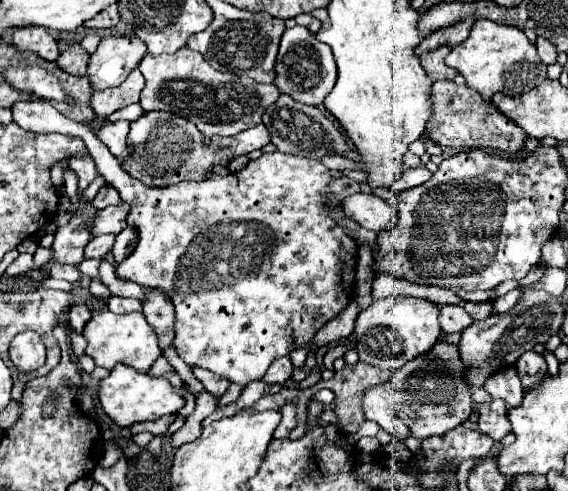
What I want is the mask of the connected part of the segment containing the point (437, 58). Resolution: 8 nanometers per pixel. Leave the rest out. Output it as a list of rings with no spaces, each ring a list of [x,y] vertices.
[[[438,47],[436,51],[428,51],[426,55],[420,57],[422,67],[426,67],[426,75],[432,77],[434,81],[438,81],[438,79],[452,81],[456,77],[456,71],[446,67],[446,63],[444,63],[446,55],[448,55],[448,47]]]

